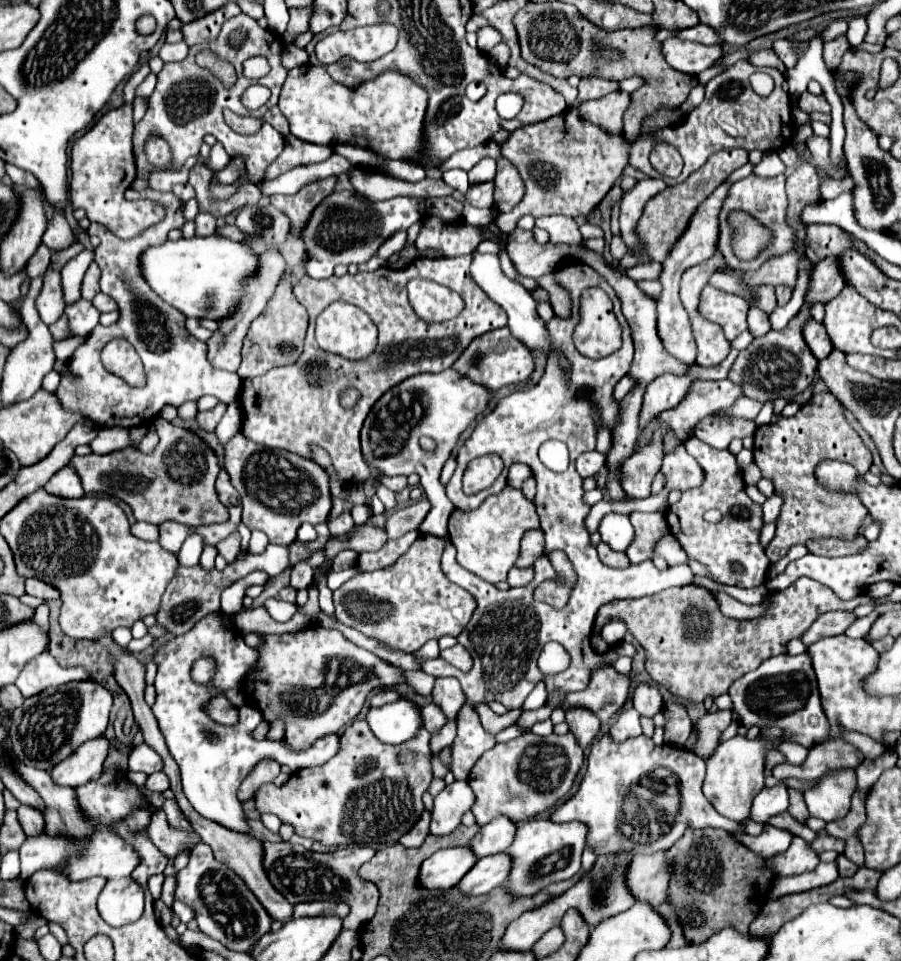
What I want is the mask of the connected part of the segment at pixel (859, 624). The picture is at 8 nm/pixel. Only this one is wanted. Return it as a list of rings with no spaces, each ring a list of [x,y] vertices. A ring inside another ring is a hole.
[[[872,612],[872,614],[868,614],[868,616],[864,616],[864,618],[858,618],[844,634],[846,636],[850,636],[850,638],[864,638],[866,634],[868,634],[868,630],[870,630],[870,626],[878,620],[878,612]]]

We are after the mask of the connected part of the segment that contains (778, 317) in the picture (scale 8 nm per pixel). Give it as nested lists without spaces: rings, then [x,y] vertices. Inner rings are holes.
[[[800,270],[798,274],[798,280],[796,280],[796,290],[792,292],[792,300],[782,306],[782,308],[776,308],[772,314],[770,314],[770,324],[774,330],[780,330],[784,328],[796,314],[798,310],[804,306],[804,296],[808,292],[808,284],[810,284],[810,278],[812,278],[812,270]]]

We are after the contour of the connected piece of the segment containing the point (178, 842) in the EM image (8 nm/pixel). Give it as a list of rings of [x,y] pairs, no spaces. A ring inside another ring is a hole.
[[[156,810],[152,814],[148,834],[152,842],[156,844],[156,848],[168,858],[174,858],[180,852],[190,852],[200,842],[198,832],[186,832],[180,828],[172,828],[166,820],[164,810]]]

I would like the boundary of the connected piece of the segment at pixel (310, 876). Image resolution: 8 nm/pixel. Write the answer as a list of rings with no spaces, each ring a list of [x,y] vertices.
[[[262,842],[264,846],[264,870],[272,886],[290,902],[314,902],[314,900],[330,900],[330,902],[350,902],[348,926],[350,930],[358,930],[362,924],[370,922],[376,914],[378,906],[378,886],[358,878],[358,868],[374,856],[372,848],[340,848],[336,852],[312,852],[302,848],[300,844],[290,842]]]

